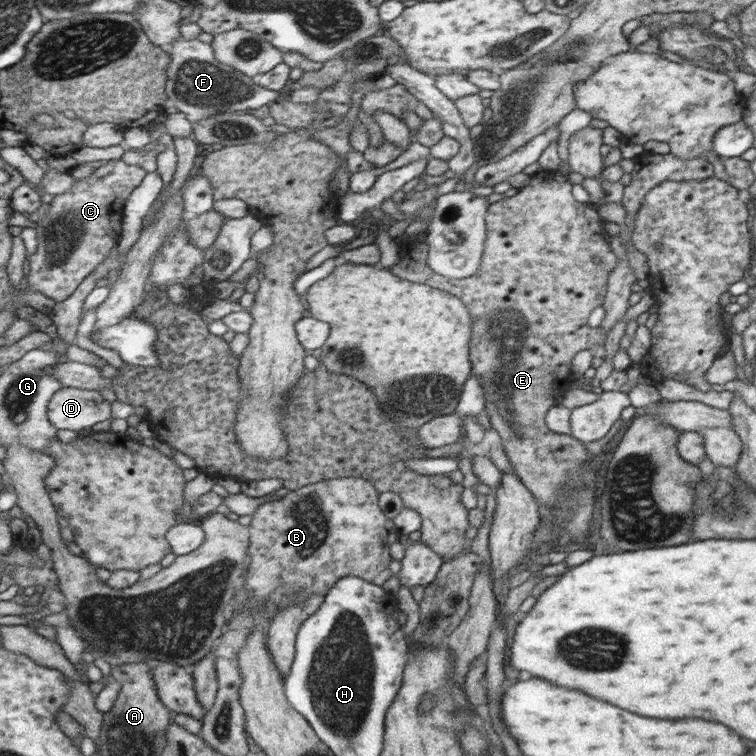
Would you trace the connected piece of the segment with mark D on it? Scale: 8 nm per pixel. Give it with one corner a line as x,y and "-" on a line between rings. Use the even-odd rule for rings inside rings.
62,387
50,399
47,418
57,430
82,431
112,418
111,403
96,390

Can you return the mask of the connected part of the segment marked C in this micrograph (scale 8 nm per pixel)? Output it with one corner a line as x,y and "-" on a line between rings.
123,159
110,160
106,165
96,168
90,176
75,179
70,190
48,198
44,211
40,213
40,218
36,222
37,250
29,257
29,282
22,290
36,289
38,293
42,293
55,303
67,300
117,245
117,237
122,230
122,209
126,199
147,174
148,171
144,167
134,166

